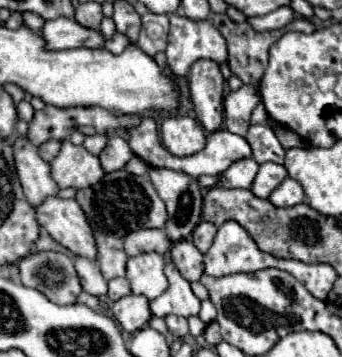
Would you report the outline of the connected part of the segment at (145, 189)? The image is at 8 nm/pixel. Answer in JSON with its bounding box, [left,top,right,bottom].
[76,170,168,280]

